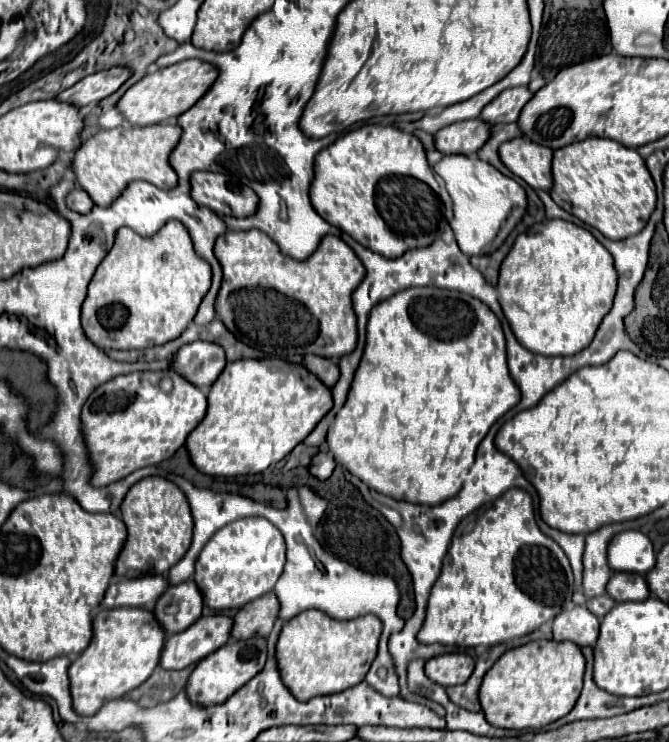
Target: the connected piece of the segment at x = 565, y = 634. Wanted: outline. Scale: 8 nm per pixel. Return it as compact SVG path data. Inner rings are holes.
M572 607L562 611L558 619L554 619L554 639L556 641L572 641L572 643L596 643L600 633L600 621L586 607Z

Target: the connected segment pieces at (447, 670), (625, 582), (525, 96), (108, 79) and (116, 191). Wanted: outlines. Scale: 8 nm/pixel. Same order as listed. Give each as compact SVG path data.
M446 653L430 659L424 669L434 683L442 687L454 687L466 683L474 671L474 665L476 661L468 653Z
M622 571L612 573L612 577L606 585L606 593L612 599L616 599L618 603L620 601L644 601L650 595L646 579L642 575L622 573Z
M514 87L508 89L506 93L498 95L498 99L494 99L484 111L482 111L482 119L490 125L498 125L498 123L514 123L520 117L522 107L532 99L534 93L528 91L528 87Z
M112 67L94 75L88 75L86 79L78 81L74 87L62 91L56 99L68 101L72 105L90 105L106 99L108 95L116 93L128 79L132 77L132 71L128 67Z
M148 125L148 127L116 127L116 129L104 129L98 131L92 139L84 141L82 147L76 151L72 171L76 173L76 181L82 185L84 191L94 199L96 205L106 207L108 203L114 203L120 195L122 189L128 187L128 183L136 179L144 179L160 189L174 189L178 185L178 175L170 165L170 153L178 145L182 137L182 127L178 125Z

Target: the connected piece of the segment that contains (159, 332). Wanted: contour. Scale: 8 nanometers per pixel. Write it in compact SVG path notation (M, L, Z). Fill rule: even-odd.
M176 219L168 221L158 235L146 239L138 233L122 227L116 235L116 243L106 255L104 263L98 265L90 285L88 295L82 305L82 325L92 343L102 349L148 349L164 345L180 337L186 327L194 321L202 299L212 285L210 265L194 251L188 229Z

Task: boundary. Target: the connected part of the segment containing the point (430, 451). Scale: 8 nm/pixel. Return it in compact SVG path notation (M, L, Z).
M416 287L396 293L394 297L386 299L384 303L378 303L368 319L368 333L366 333L366 351L362 357L362 363L354 375L354 383L350 387L350 395L342 411L338 411L330 435L328 435L328 449L340 461L352 475L356 475L360 481L364 481L368 487L376 489L378 493L384 493L392 499L402 499L410 503L420 505L440 505L446 499L454 497L466 477L470 467L474 465L478 443L486 437L488 429L494 425L498 417L502 417L506 411L510 411L520 401L520 389L510 377L510 369L506 363L506 337L502 331L502 325L498 317L492 313L488 305L484 305L480 299L470 297L466 293L456 293L448 289L432 289L432 287Z

